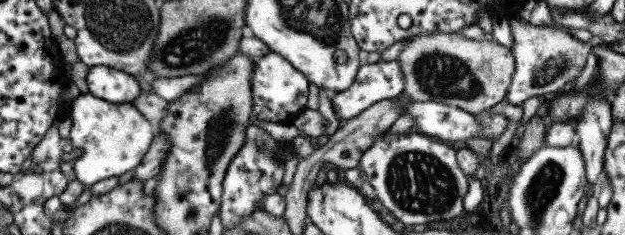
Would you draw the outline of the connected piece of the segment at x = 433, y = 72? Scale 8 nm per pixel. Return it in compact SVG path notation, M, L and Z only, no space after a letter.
M434 31L429 35L412 35L407 41L395 59L402 66L404 74L403 95L416 102L432 101L457 106L473 115L490 110L506 98L515 71L515 58L510 48L485 38L475 40L446 31Z

